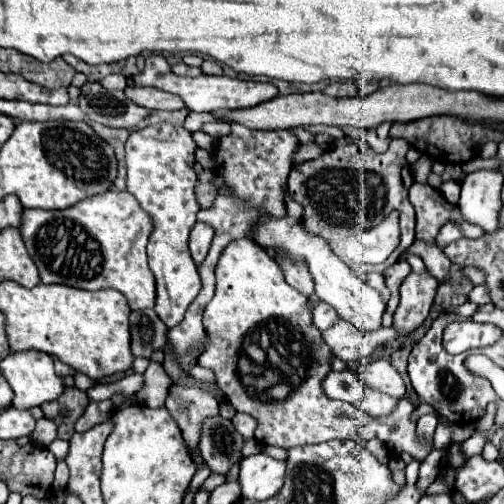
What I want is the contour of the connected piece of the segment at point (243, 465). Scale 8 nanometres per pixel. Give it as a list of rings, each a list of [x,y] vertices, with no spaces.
[[[264,452],[244,458],[240,462],[242,498],[252,498],[252,500],[272,498],[284,484],[284,472],[286,472],[286,462],[274,460]]]

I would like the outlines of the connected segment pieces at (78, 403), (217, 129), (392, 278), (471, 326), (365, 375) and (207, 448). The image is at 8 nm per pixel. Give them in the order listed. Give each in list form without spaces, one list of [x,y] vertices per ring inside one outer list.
[[[66,388],[66,392],[58,400],[44,404],[42,410],[44,410],[44,416],[50,420],[54,420],[58,414],[62,414],[62,424],[58,428],[58,436],[62,440],[70,440],[74,434],[74,424],[86,410],[88,402],[90,402],[88,396],[84,392],[80,392],[78,388]]]
[[[212,122],[212,124],[202,126],[202,132],[206,132],[208,136],[212,136],[212,138],[218,140],[218,138],[230,134],[230,124],[226,124],[226,122]]]
[[[398,260],[396,264],[392,264],[392,266],[384,272],[386,286],[392,290],[392,298],[390,298],[388,306],[386,306],[388,312],[394,312],[394,310],[396,310],[398,300],[400,300],[400,296],[398,296],[398,288],[400,288],[402,280],[404,280],[408,274],[410,274],[410,264],[408,264],[406,260]]]
[[[452,322],[444,330],[444,348],[450,354],[462,354],[470,348],[494,346],[501,337],[498,326],[476,322]]]
[[[374,360],[374,362],[364,362],[358,368],[358,378],[364,386],[384,392],[392,398],[402,398],[406,394],[406,386],[404,380],[400,378],[400,374],[396,372],[396,368],[388,362],[388,360]]]
[[[220,414],[214,418],[206,418],[202,422],[202,438],[200,438],[200,454],[208,468],[216,474],[226,474],[232,464],[242,460],[242,434],[234,428],[234,424]]]

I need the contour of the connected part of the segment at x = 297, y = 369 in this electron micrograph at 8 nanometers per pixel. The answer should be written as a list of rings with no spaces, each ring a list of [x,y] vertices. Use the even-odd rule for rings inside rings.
[[[234,240],[222,252],[216,266],[216,294],[204,308],[204,330],[208,334],[208,346],[200,356],[200,366],[214,370],[224,398],[234,406],[236,412],[250,414],[258,422],[254,438],[260,444],[282,446],[290,450],[294,446],[328,442],[334,438],[354,440],[360,444],[370,438],[378,438],[386,444],[390,454],[400,456],[402,452],[408,452],[420,460],[424,460],[434,450],[432,446],[422,446],[416,440],[416,424],[410,420],[414,406],[410,400],[402,398],[392,414],[374,418],[348,402],[332,400],[326,396],[322,390],[322,378],[332,370],[330,362],[334,354],[324,344],[322,332],[312,322],[308,298],[284,280],[280,266],[276,266],[276,262],[268,258],[266,250],[254,240]]]

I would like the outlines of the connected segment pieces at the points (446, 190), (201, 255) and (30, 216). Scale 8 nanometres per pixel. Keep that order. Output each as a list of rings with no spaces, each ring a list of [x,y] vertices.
[[[450,180],[450,182],[444,182],[440,186],[440,192],[444,194],[444,198],[450,202],[450,204],[456,204],[458,202],[458,196],[460,196],[460,184]]]
[[[204,222],[194,224],[194,228],[190,232],[190,238],[188,238],[188,244],[190,244],[190,252],[192,252],[192,258],[194,258],[196,264],[200,264],[206,258],[212,238],[214,238],[212,226],[204,226]]]
[[[108,190],[106,194],[94,198],[86,198],[66,210],[24,210],[20,226],[22,240],[26,242],[26,248],[32,260],[36,262],[40,280],[44,284],[66,284],[82,290],[114,288],[128,298],[132,310],[152,308],[156,298],[156,282],[154,274],[148,268],[146,258],[146,244],[150,230],[152,230],[150,216],[138,206],[136,198],[130,192],[114,192],[114,190]]]

